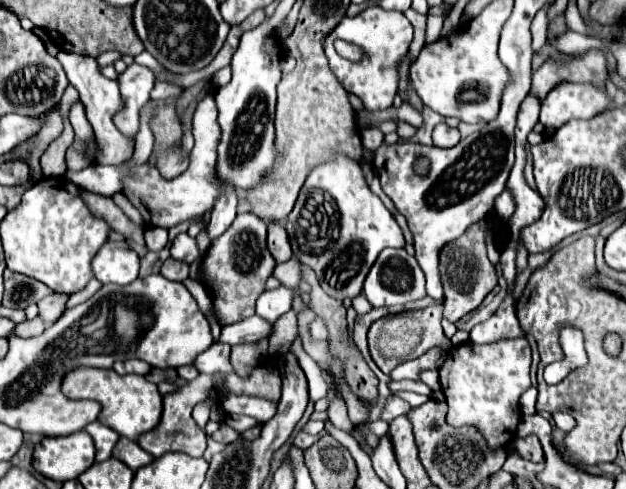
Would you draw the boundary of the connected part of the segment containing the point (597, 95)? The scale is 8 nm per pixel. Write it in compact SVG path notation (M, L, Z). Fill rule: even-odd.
M559 83L553 91L549 91L549 95L543 101L541 107L541 117L539 121L545 127L561 127L563 123L571 121L571 119L591 119L595 115L599 115L603 109L607 109L607 93L597 89L591 83Z

